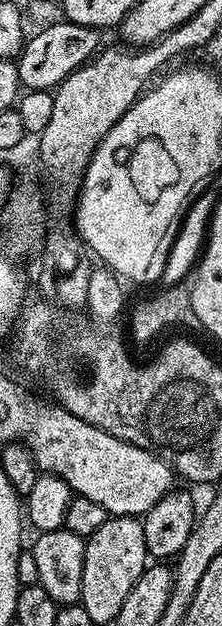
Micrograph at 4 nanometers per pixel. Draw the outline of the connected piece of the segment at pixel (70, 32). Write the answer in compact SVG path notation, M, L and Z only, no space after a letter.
M59 21L35 30L16 59L21 86L26 91L53 92L77 67L94 58L100 47L98 35L100 31L97 27L85 27L69 21Z

